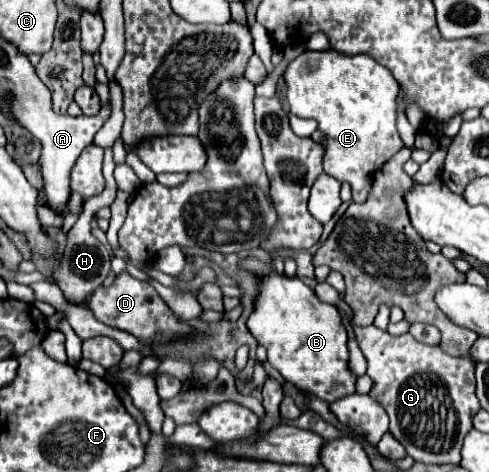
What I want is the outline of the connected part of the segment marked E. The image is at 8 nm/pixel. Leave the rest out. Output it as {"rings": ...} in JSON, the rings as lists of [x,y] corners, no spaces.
{"rings":[[[306,50],[288,64],[282,78],[286,82],[286,100],[290,104],[290,112],[300,118],[316,120],[318,130],[324,132],[324,138],[320,140],[320,144],[324,146],[324,172],[340,182],[348,182],[352,186],[354,202],[366,202],[372,188],[374,172],[382,168],[382,164],[386,164],[386,160],[390,160],[400,148],[404,148],[404,142],[400,140],[400,134],[396,130],[398,82],[394,80],[392,72],[366,54],[346,56],[336,50]]]}

